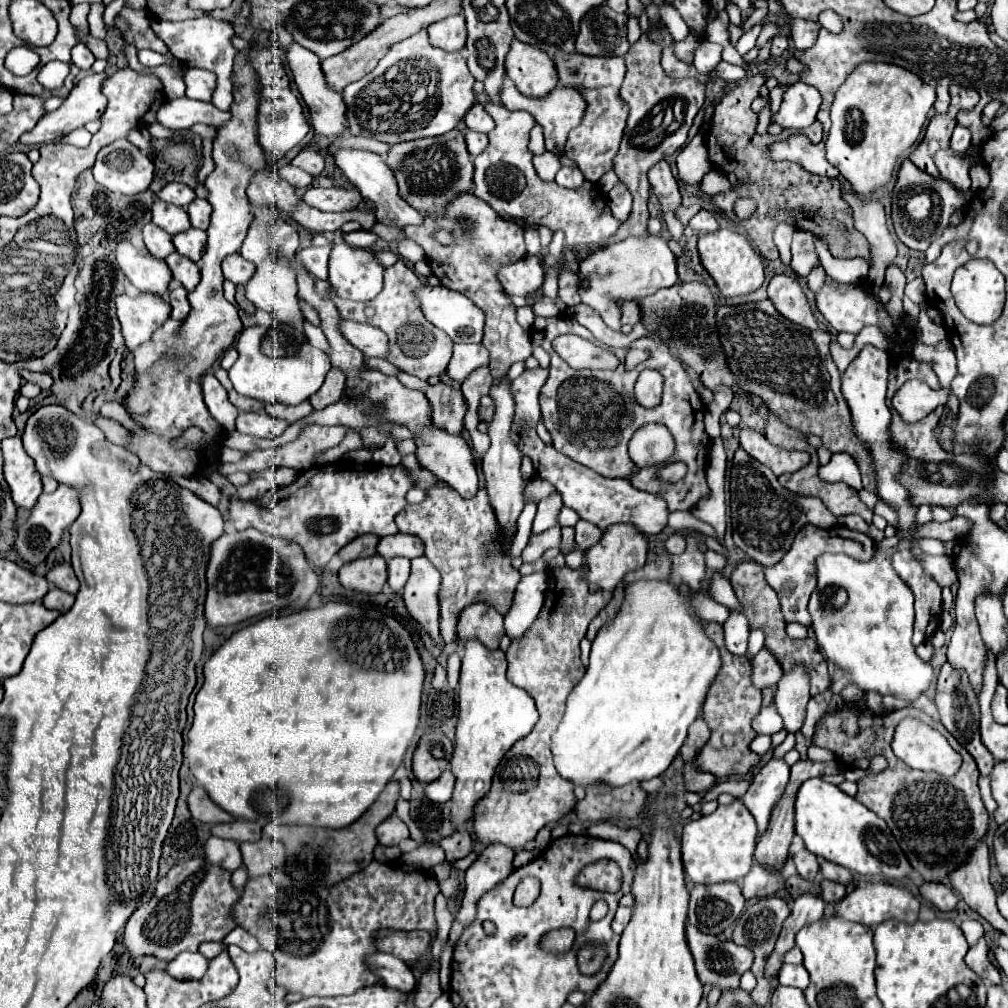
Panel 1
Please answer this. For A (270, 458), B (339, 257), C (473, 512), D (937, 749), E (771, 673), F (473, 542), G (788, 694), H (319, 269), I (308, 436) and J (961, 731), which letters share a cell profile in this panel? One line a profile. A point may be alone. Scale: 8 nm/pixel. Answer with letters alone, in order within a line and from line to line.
A I
B
C F
D
E
G
H
J

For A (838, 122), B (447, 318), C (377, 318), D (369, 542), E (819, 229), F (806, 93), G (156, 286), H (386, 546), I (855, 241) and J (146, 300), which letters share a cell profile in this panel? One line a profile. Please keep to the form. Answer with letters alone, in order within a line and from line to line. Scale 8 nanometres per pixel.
A
B
C
D
E I
F
G
H
J

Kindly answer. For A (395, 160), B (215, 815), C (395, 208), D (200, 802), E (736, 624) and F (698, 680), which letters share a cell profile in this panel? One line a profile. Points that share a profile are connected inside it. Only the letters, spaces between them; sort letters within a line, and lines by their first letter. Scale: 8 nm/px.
A
B D
C
E
F

